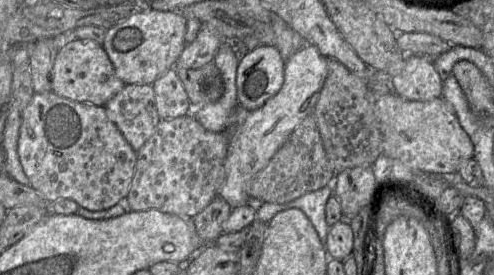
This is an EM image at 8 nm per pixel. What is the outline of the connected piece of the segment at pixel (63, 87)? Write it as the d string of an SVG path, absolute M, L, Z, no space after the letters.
M79 39L67 41L58 50L52 69L51 83L51 91L56 95L95 106L105 106L125 87L123 81L117 77L114 66L102 45Z

